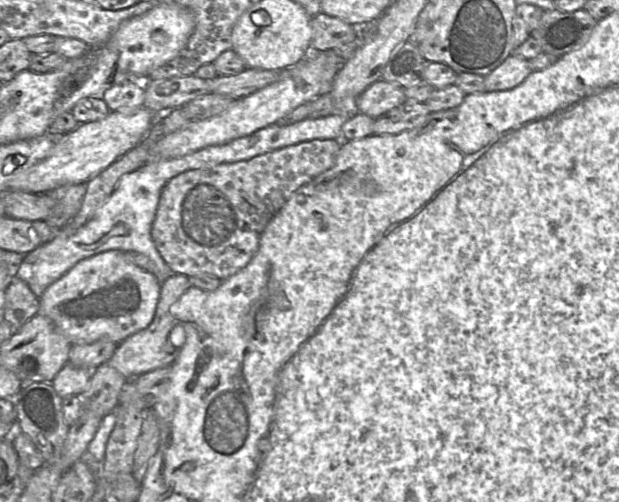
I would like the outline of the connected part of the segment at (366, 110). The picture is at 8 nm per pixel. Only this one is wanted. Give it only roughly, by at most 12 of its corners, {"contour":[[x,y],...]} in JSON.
{"contour":[[378,80],[355,102],[376,119],[407,100],[398,83]]}

